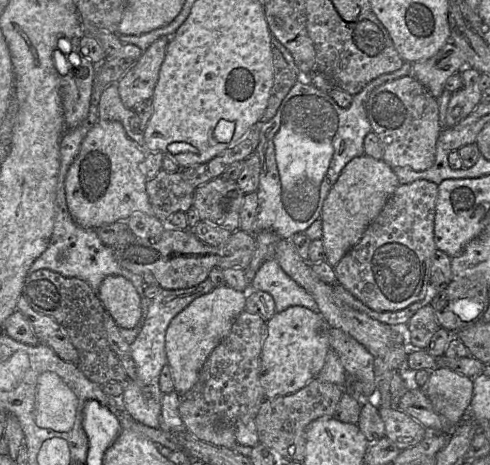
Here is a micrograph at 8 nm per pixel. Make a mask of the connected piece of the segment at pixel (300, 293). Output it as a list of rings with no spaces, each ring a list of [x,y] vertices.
[[[269,259],[261,265],[250,284],[250,290],[269,293],[274,299],[276,313],[292,306],[319,312],[314,298],[287,275],[275,259]]]

